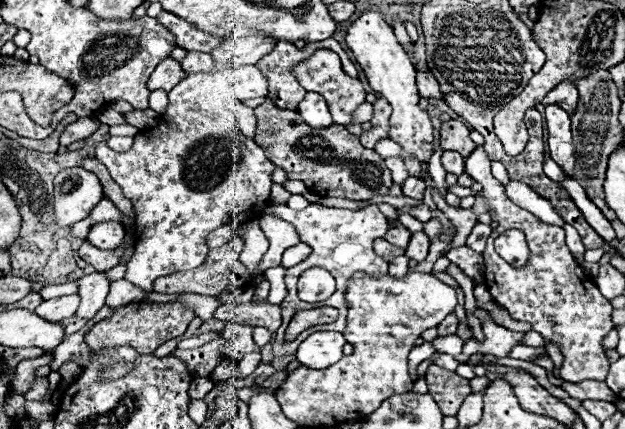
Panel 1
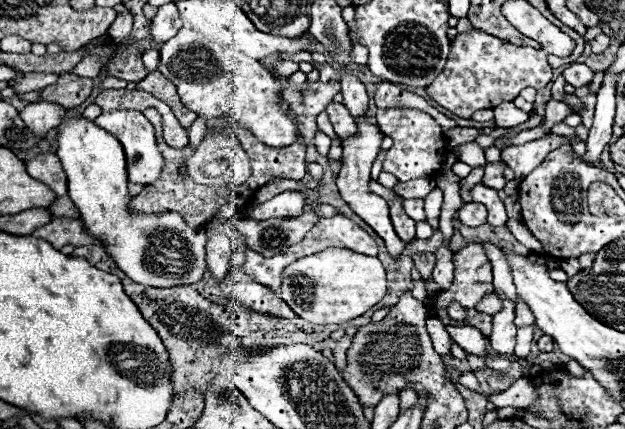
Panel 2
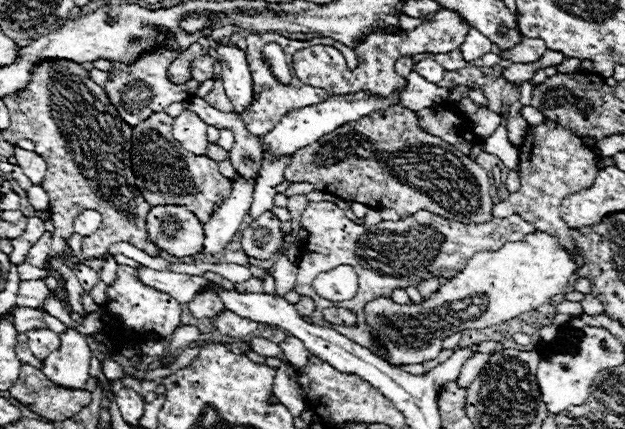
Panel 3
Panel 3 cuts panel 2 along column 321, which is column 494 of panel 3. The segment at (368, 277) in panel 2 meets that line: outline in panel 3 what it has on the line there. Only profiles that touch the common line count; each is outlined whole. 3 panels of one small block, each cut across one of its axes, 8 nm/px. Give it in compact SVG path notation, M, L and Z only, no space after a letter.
M532 232L524 236L520 242L510 242L504 244L497 251L477 252L472 260L468 260L466 268L456 274L456 278L444 282L436 294L432 294L430 300L424 300L420 306L418 304L396 304L390 298L376 298L366 306L366 320L372 324L374 334L382 344L388 346L390 362L392 364L422 364L432 358L436 358L442 352L440 340L448 334L460 332L460 330L470 330L470 328L484 328L484 326L494 326L502 324L514 316L520 316L524 312L536 310L544 302L548 302L552 296L562 294L564 288L574 282L574 276L578 268L584 266L584 258L580 254L568 252L566 248L560 246L560 242L548 234L548 232Z

